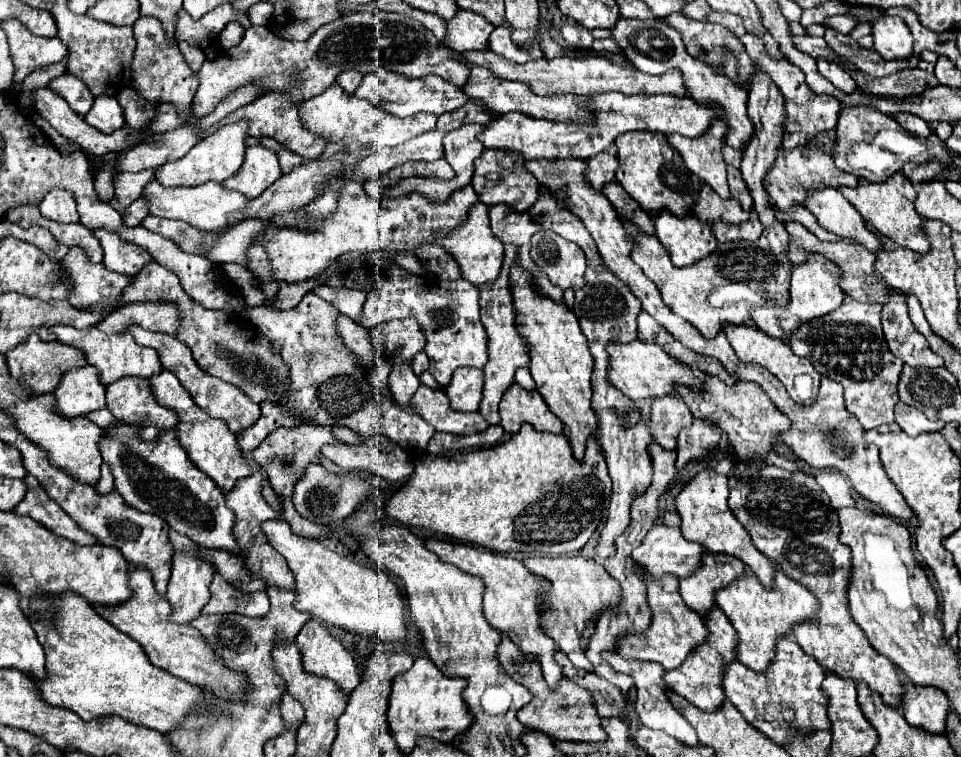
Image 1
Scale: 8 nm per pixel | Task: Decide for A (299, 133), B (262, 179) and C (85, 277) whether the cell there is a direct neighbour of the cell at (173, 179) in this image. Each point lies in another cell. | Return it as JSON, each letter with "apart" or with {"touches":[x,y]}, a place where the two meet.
{"A":{"touches":[239,119]},"B":{"touches":[239,167]},"C":"apart"}

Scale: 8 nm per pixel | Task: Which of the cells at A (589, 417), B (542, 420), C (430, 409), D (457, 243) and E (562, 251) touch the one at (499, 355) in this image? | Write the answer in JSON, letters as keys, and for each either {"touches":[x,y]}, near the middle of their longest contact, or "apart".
{"A":{"touches":[515,307]},"B":{"touches":[500,401]},"C":{"touches":[483,417]},"D":{"touches":[499,271]},"E":{"touches":[543,271]}}

